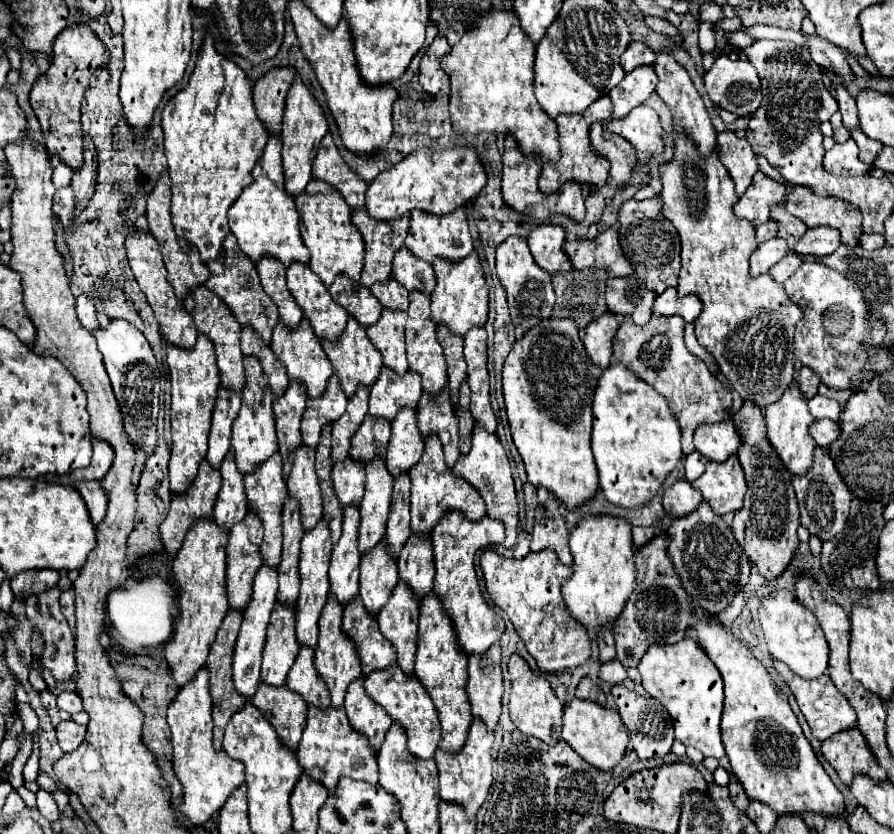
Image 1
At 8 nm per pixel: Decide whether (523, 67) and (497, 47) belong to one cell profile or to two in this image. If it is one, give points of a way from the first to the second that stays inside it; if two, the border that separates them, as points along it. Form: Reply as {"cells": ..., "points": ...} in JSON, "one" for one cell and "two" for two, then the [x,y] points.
{"cells":"one","points":[[498,48]]}

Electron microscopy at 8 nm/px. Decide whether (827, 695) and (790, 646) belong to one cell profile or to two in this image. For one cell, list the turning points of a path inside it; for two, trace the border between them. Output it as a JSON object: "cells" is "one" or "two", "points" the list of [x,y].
{"cells":"two","points":[[775,660],[783,662],[793,673],[796,673],[799,677],[802,677],[804,680],[817,679],[817,677],[823,676],[827,673]]}

